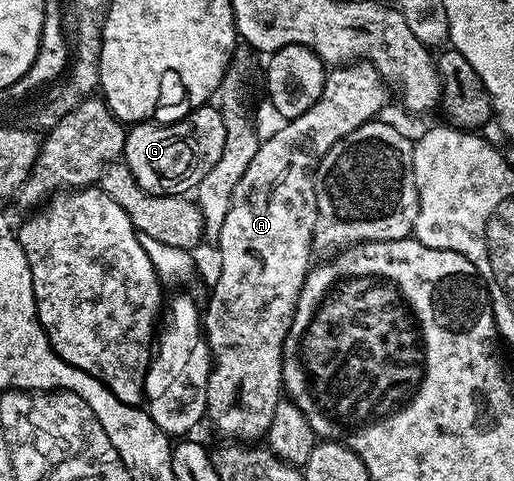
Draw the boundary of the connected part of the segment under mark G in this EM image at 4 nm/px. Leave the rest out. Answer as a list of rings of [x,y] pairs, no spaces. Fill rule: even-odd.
[[[202,106],[188,114],[190,116],[174,124],[146,122],[134,124],[126,131],[123,161],[145,192],[171,196],[192,193],[199,182],[207,178],[208,171],[220,161],[226,137],[220,107]]]

